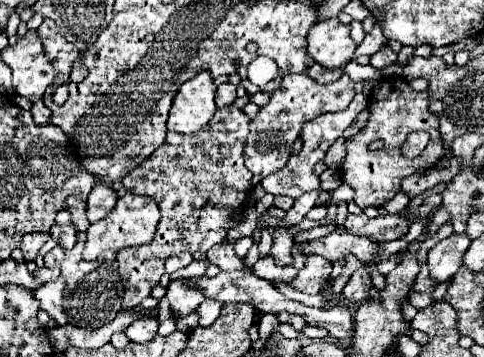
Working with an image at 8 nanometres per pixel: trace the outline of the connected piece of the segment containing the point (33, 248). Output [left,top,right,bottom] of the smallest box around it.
[21,232,51,262]

